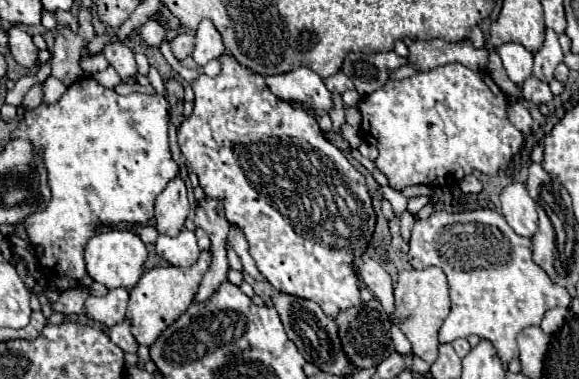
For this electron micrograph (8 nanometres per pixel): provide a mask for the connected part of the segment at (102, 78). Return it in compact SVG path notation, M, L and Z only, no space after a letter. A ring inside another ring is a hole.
M109 66L109 68L107 68L107 70L103 70L103 72L93 74L93 78L95 78L99 84L107 86L107 88L115 88L115 86L123 84L123 80L119 78L119 74L117 74L117 70L115 70L113 66Z

